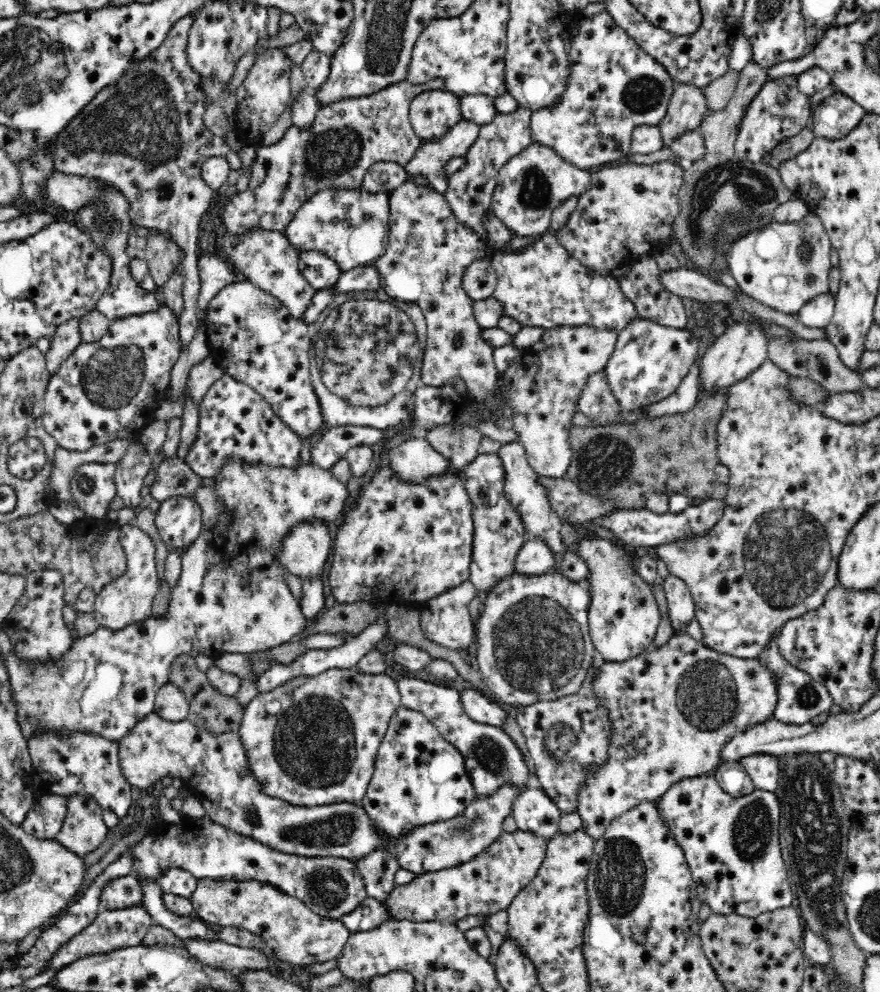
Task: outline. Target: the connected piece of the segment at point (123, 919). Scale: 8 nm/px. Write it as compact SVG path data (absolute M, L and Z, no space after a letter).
M133 907L118 911L102 910L92 924L75 934L52 956L52 962L44 970L50 970L50 968L60 970L60 968L65 967L67 964L72 964L72 962L83 956L107 953L130 945L142 945L149 929L148 926L152 923L151 917L144 908Z

